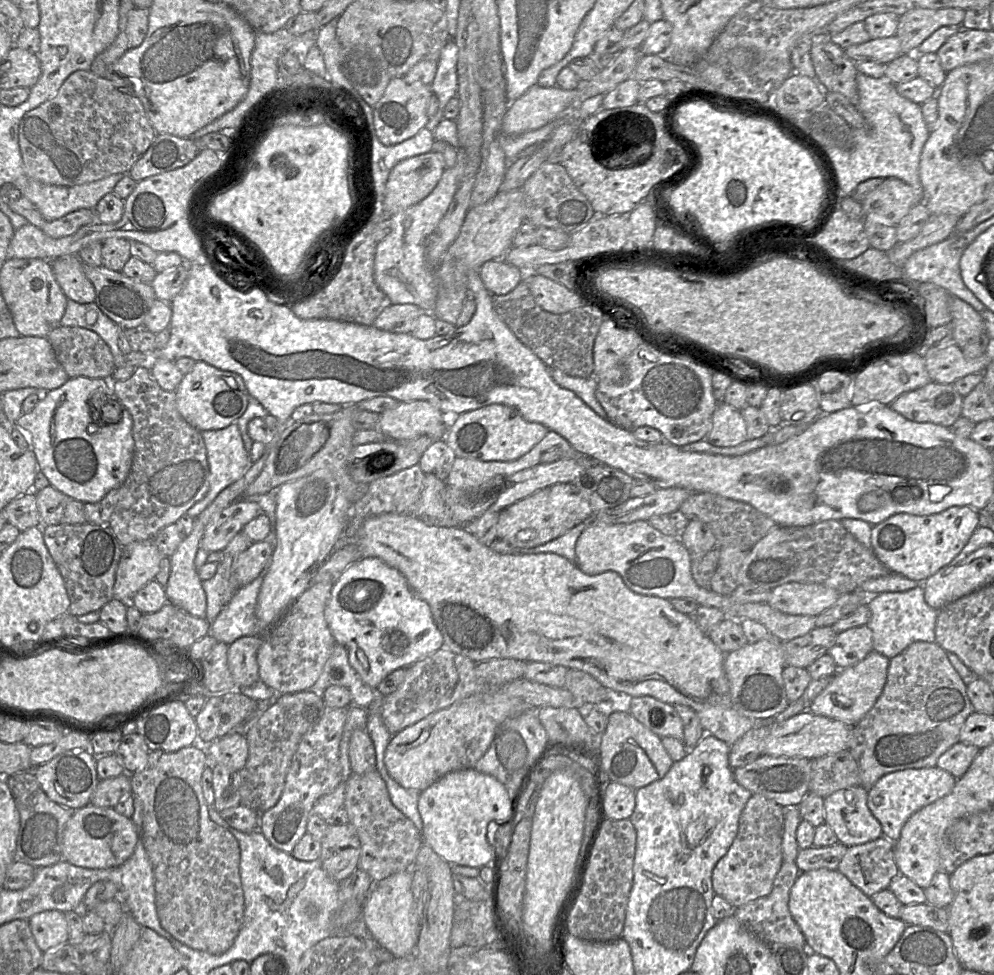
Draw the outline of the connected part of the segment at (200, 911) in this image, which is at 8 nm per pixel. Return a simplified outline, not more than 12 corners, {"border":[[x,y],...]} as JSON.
{"border":[[196,743],[150,751],[142,803],[161,926],[220,955],[241,928],[239,843]]}

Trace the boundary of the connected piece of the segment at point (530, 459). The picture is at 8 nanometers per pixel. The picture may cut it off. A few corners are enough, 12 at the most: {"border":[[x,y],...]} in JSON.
{"border":[[549,430],[528,453],[513,461],[456,457],[445,483],[477,487],[496,476],[538,465],[552,448],[562,459],[585,456]]}

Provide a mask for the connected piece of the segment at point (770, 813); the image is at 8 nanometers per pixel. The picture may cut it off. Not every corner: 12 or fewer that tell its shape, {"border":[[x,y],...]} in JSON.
{"border":[[752,794],[713,868],[734,908],[767,896],[782,864],[783,807]]}

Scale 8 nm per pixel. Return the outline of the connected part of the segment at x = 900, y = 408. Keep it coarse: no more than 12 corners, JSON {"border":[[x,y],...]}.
{"border":[[931,381],[890,407],[910,421],[949,428],[962,416],[953,384]]}

